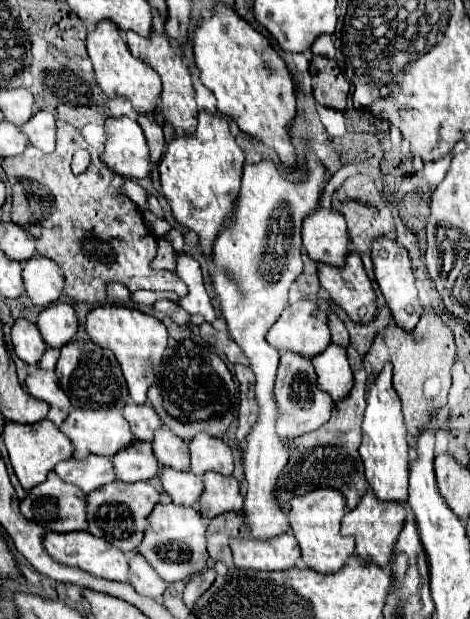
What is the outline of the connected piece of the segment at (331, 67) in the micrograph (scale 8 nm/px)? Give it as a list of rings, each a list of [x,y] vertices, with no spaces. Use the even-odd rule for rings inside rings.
[[[313,56],[309,72],[311,72],[313,96],[317,104],[333,110],[345,110],[349,82],[343,78],[337,62],[323,56]]]

